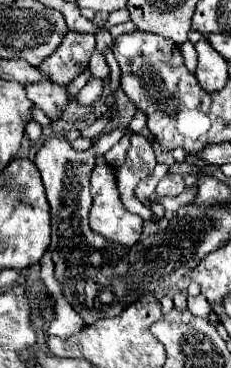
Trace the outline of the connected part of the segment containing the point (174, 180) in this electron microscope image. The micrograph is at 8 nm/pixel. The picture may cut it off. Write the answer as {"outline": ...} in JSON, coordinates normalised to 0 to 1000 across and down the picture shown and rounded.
{"outline":[[[732,470],[732,476],[680,503],[680,524],[697,524],[697,530],[758,535],[766,519],[784,519],[784,481],[775,481],[775,476],[749,476],[749,470]]]}

